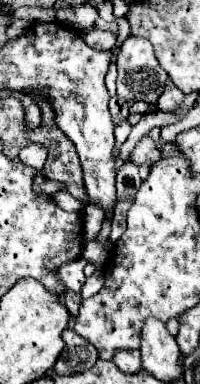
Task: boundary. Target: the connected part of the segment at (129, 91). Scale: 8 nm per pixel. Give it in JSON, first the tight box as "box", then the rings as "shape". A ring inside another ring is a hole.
{"box":[118,36,168,102],"shape":[[[128,36],[122,44],[118,58],[118,96],[126,102],[144,100],[156,102],[160,90],[164,90],[164,82],[168,74],[160,68],[152,44],[140,36]]]}

